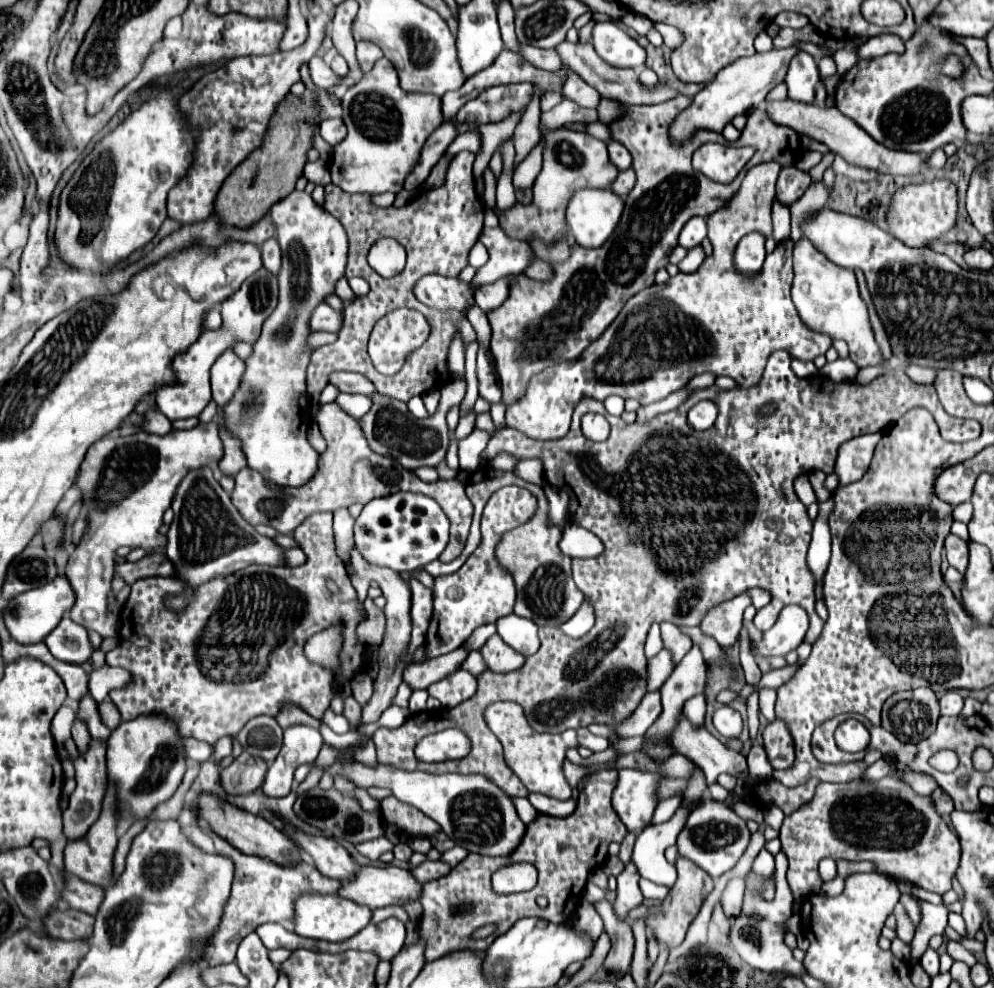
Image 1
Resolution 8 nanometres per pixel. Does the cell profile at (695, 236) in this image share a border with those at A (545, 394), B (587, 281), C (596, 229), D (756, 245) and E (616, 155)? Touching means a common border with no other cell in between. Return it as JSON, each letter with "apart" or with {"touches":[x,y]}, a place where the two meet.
{"A":{"touches":[706,227]},"B":{"touches":[686,222]},"C":"apart","D":"apart","E":"apart"}

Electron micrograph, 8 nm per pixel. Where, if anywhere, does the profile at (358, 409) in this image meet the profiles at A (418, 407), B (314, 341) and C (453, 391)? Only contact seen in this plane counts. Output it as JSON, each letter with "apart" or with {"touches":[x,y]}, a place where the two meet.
{"A":"apart","B":"apart","C":{"touches":[369,407]}}

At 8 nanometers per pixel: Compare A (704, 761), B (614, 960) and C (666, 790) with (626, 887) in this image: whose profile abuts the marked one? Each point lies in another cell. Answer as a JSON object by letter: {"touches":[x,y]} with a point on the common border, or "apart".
{"A":"apart","B":{"touches":[616,912]},"C":"apart"}

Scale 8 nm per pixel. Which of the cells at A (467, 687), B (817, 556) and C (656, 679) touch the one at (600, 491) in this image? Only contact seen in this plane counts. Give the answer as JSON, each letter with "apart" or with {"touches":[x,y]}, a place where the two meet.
{"A":{"touches":[467,699]},"B":{"touches":[806,554]},"C":{"touches":[646,675]}}

